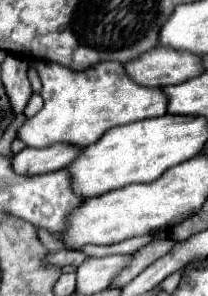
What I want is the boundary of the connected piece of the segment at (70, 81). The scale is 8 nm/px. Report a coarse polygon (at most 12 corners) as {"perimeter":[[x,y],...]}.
{"perimeter":[[122,62],[74,72],[30,66],[44,108],[18,138],[30,148],[90,146],[114,126],[164,116],[164,90]]}

